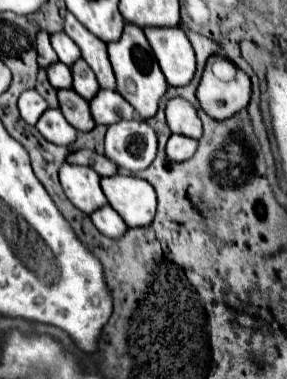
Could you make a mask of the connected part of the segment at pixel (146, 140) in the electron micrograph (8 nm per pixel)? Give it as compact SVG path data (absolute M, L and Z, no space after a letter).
M122 120L108 126L106 156L132 172L144 170L152 164L158 152L156 132L144 120Z

